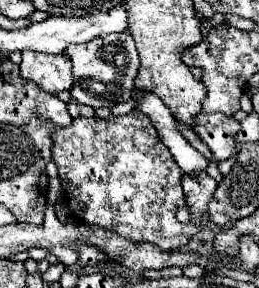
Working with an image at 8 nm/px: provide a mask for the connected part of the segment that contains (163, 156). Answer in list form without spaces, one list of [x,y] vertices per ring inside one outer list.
[[[133,109],[127,115],[101,119],[101,117],[77,117],[69,127],[55,127],[53,131],[53,159],[59,167],[59,177],[67,181],[65,187],[65,205],[71,211],[71,217],[77,223],[97,225],[107,231],[119,233],[133,241],[147,241],[157,245],[163,251],[175,251],[191,241],[199,233],[199,215],[193,217],[193,223],[181,225],[175,219],[175,211],[185,207],[185,197],[181,189],[183,171],[175,163],[169,149],[161,143],[153,123],[145,113]]]

